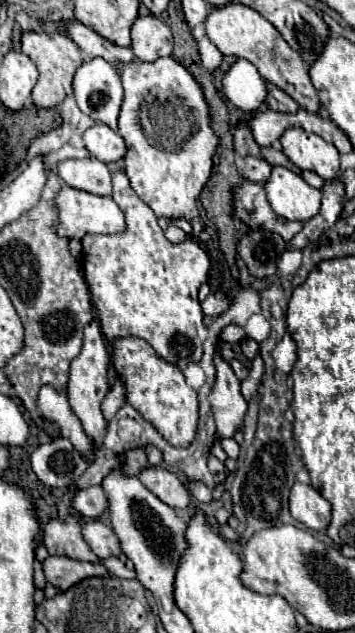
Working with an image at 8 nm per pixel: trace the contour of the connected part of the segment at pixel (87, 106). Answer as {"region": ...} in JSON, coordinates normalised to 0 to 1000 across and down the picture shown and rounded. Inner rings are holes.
{"region":[[[237,96],[208,118],[203,141],[231,179],[315,204],[332,201],[327,191],[344,166],[344,131],[304,96]]]}

